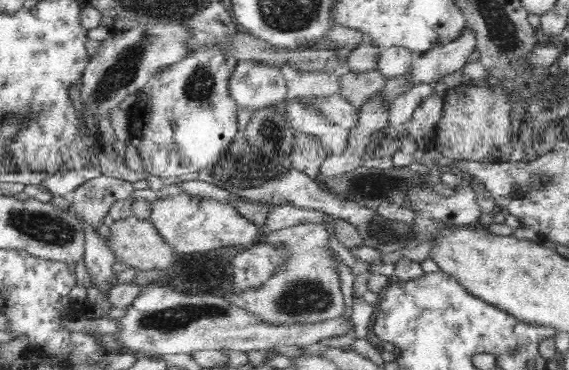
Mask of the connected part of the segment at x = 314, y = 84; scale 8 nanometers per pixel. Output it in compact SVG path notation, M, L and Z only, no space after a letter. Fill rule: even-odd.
M290 62L280 66L288 82L287 97L294 100L296 95L332 95L336 93L336 81L340 73L308 73L297 70Z

